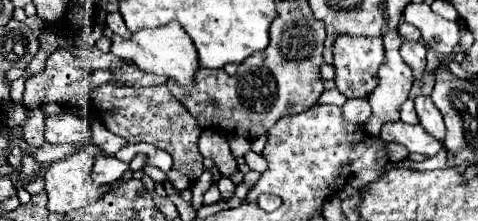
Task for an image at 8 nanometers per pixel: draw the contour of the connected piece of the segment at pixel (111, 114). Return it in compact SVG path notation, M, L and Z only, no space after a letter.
M84 48L72 50L56 50L48 56L44 72L30 76L26 80L24 90L24 106L26 108L40 108L44 104L60 104L64 108L80 108L88 116L100 120L112 134L126 138L128 142L150 142L160 150L166 150L172 160L174 168L184 172L190 180L196 180L202 174L202 156L198 152L198 136L200 126L188 114L188 110L172 96L166 84L152 86L152 88L134 88L126 84L104 82L96 88L90 86L90 74L94 68L88 66L88 56Z

